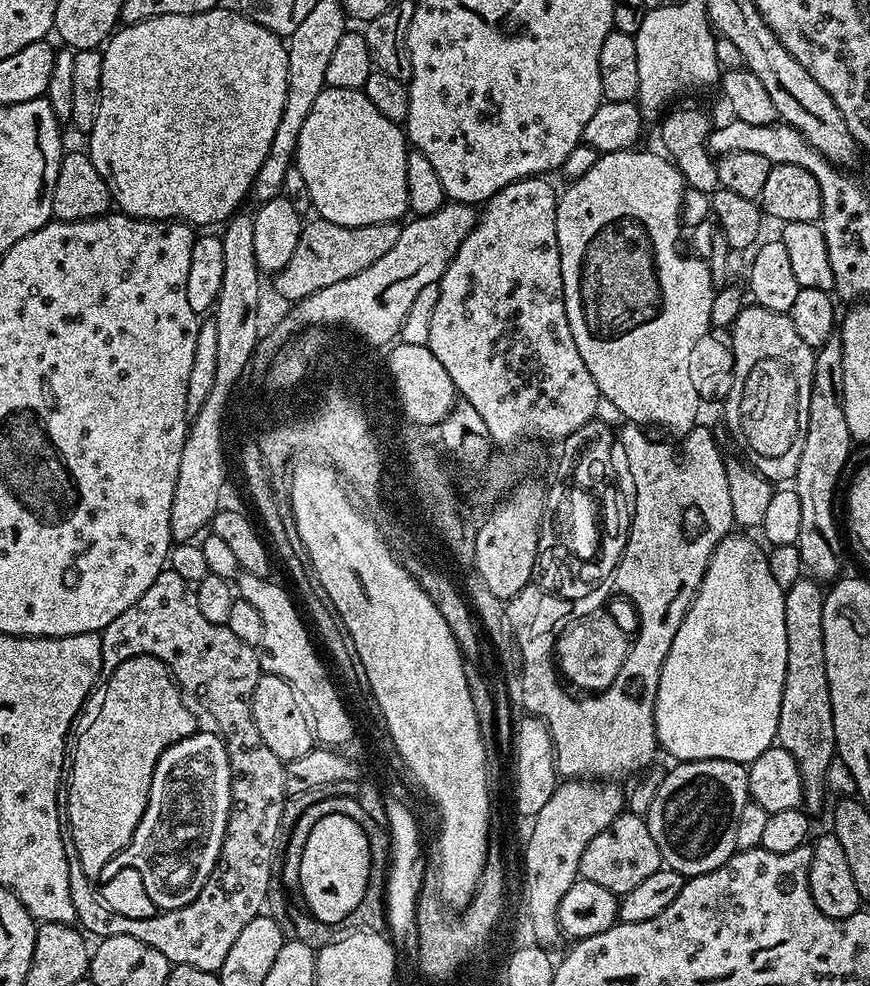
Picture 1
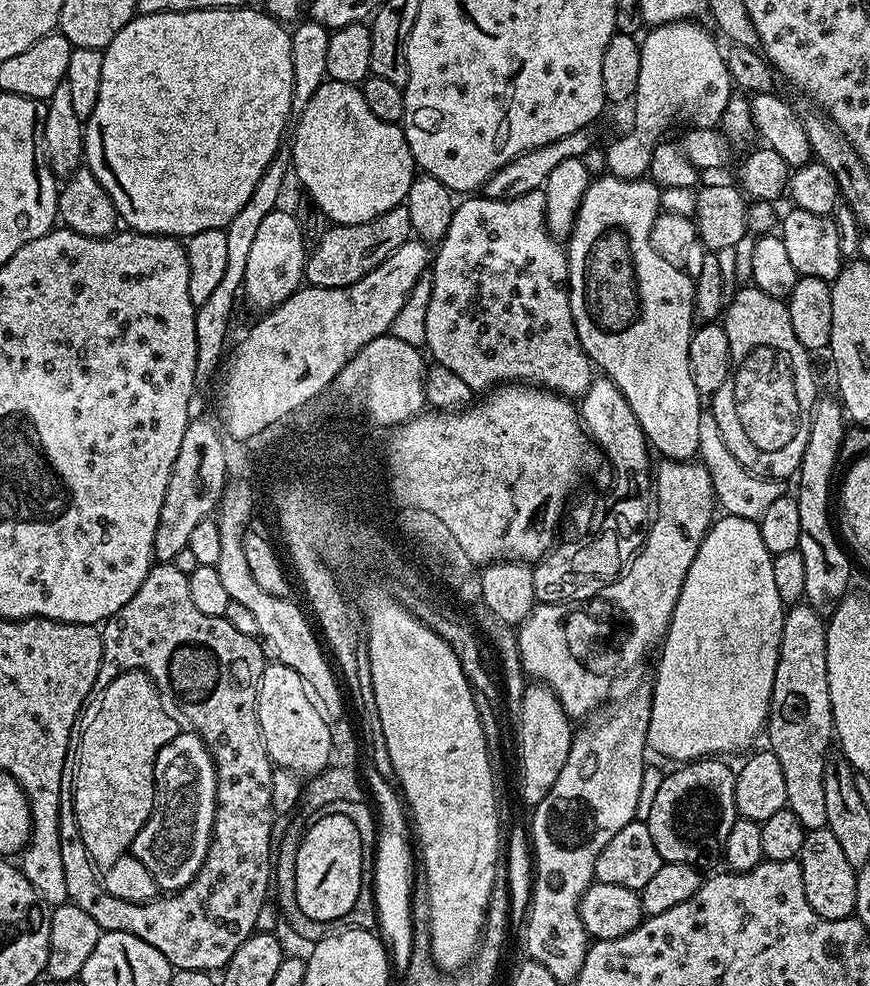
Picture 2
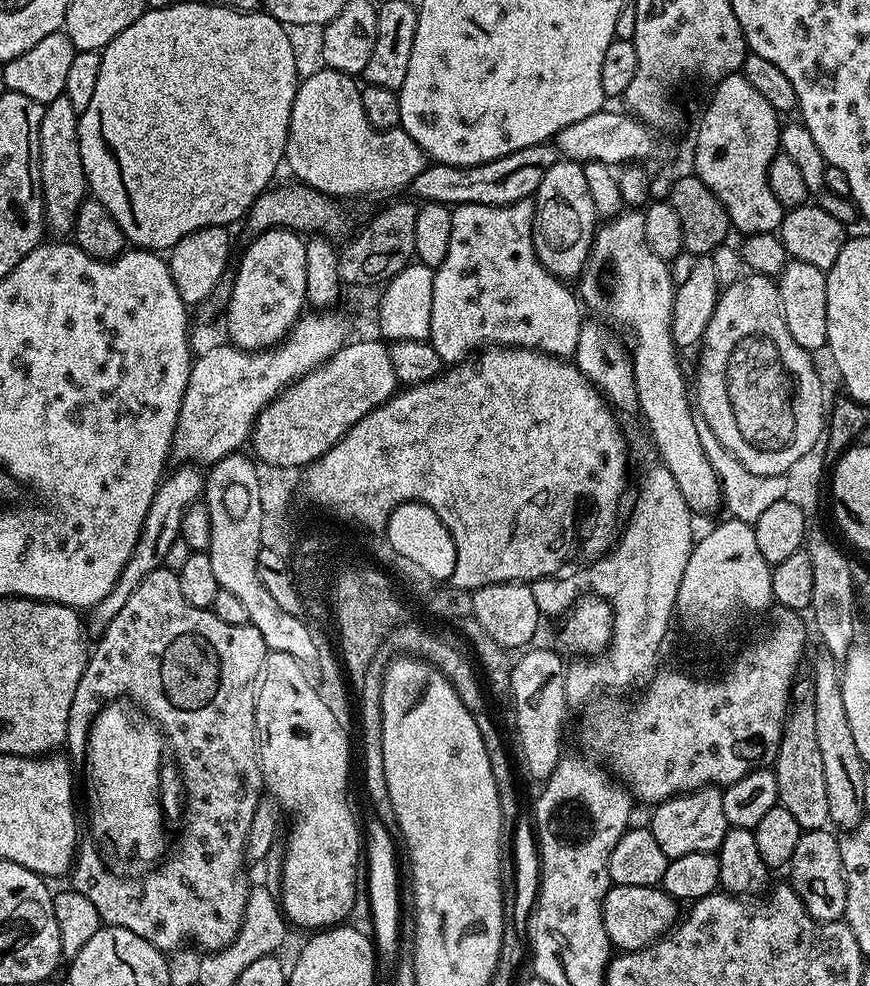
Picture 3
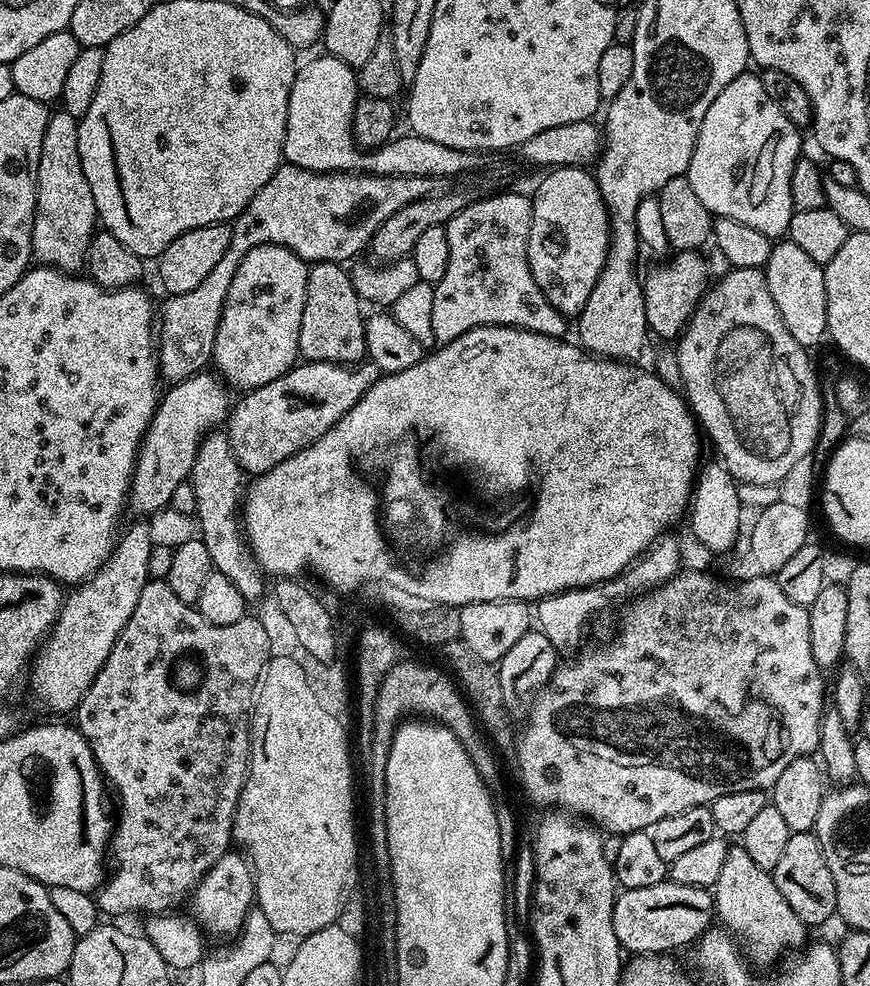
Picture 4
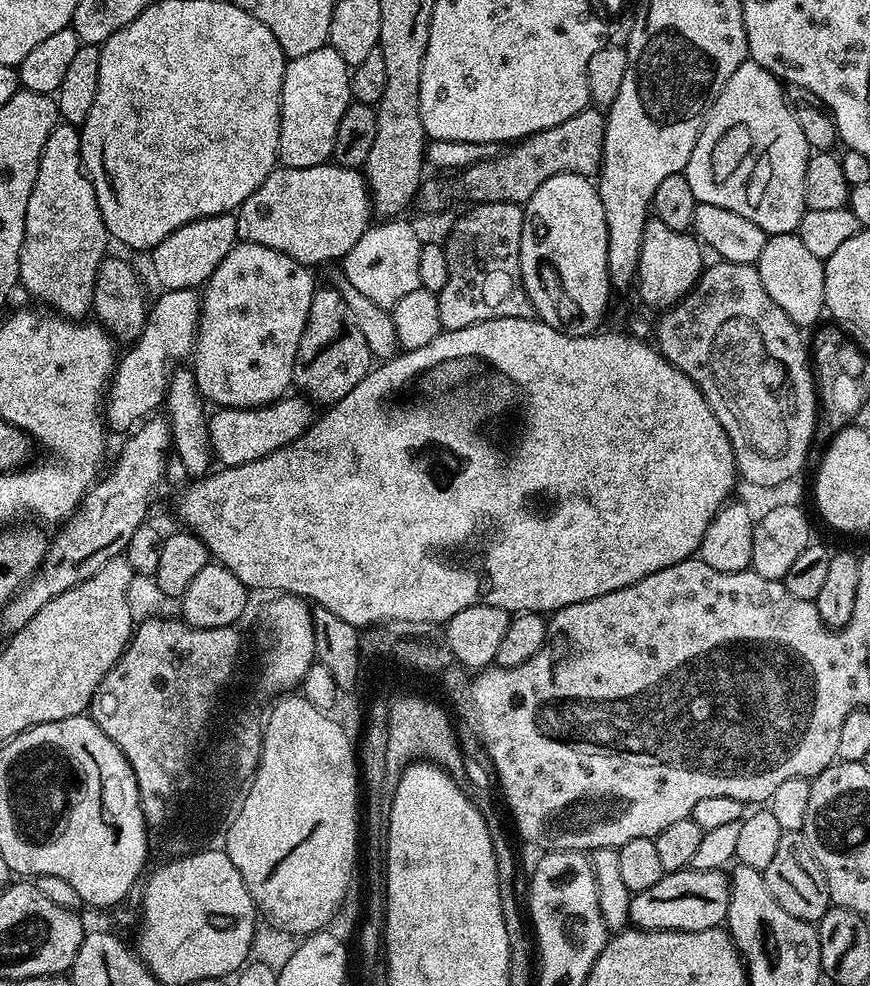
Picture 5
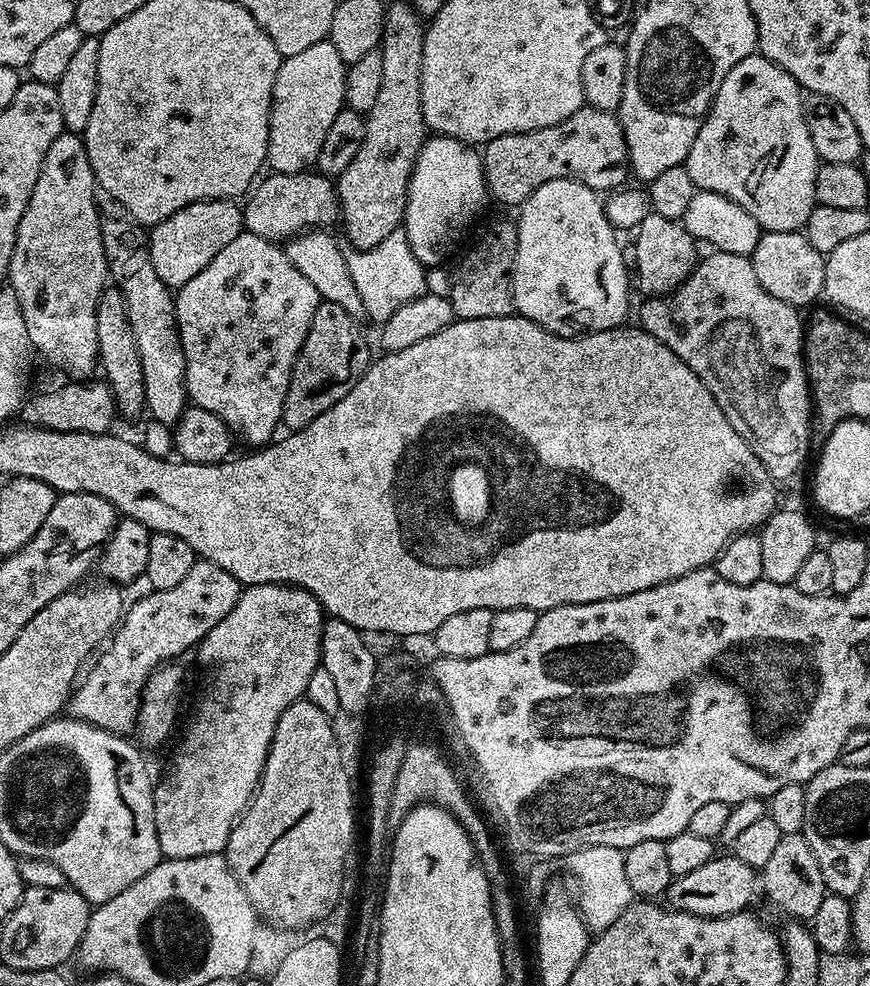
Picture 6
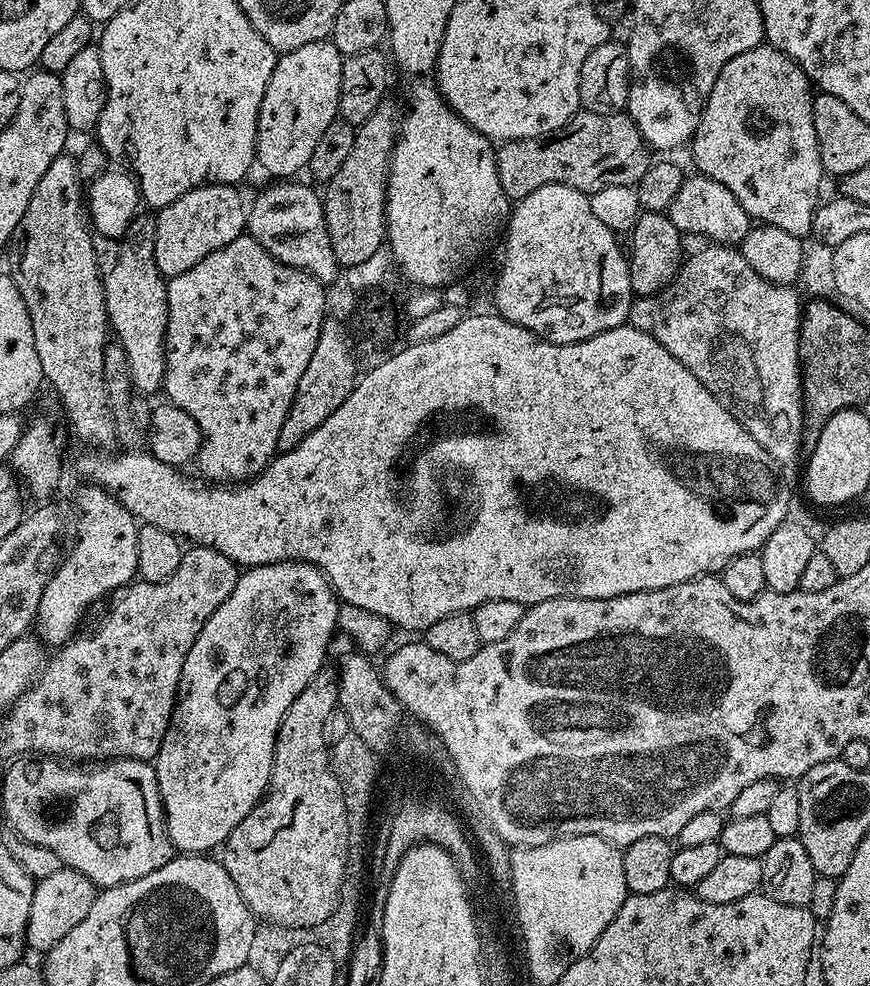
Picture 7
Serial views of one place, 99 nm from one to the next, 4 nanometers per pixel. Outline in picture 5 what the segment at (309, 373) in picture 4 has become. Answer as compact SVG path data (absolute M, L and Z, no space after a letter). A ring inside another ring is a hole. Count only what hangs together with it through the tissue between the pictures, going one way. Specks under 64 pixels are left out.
M285 395L261 408L217 407L216 413L208 416L208 443L212 446L213 457L223 467L233 468L266 458L266 454L297 440L312 424L314 411L313 405L303 395L292 395Z

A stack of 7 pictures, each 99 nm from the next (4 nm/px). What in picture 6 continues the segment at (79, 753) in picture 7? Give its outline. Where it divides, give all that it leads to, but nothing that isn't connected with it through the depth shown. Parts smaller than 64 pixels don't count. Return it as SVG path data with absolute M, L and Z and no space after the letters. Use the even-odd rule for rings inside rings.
M200 558L194 566L190 566L186 578L182 578L178 586L170 586L170 590L148 590L141 600L136 600L133 604L131 601L120 623L117 624L116 631L112 633L110 643L103 649L105 652L96 661L93 659L87 665L86 671L73 687L66 705L67 715L73 720L93 724L96 728L107 732L117 734L128 734L130 730L132 732L140 719L140 702L152 673L157 668L180 658L176 656L182 655L183 652L191 653L200 641L206 638L206 634L210 634L210 630L214 630L214 626L218 626L218 622L222 622L222 618L230 614L230 610L234 610L241 591L242 585L234 578L234 574L222 570L222 566L214 562Z

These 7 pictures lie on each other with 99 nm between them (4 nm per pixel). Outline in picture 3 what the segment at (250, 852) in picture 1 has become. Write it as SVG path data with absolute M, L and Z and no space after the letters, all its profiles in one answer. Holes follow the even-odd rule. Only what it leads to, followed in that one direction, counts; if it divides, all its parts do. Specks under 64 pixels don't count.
M163 566L154 569L150 574L146 574L146 578L142 578L142 582L138 582L138 590L134 590L134 594L130 594L130 598L126 598L126 606L122 606L122 610L118 610L118 614L114 614L114 618L108 624L103 625L102 631L104 633L101 634L100 641L97 644L95 641L94 647L91 649L88 665L82 674L82 678L78 678L78 690L74 690L74 702L70 702L70 718L66 722L66 738L64 739L64 744L69 752L67 752L67 755L73 765L83 765L88 750L88 731L91 730L97 714L103 710L106 702L116 702L121 698L127 698L135 707L143 710L159 725L171 751L173 748L176 751L177 758L180 759L178 768L182 773L183 795L186 797L182 814L184 814L185 822L188 823L188 829L184 832L184 845L180 848L180 857L177 858L176 864L164 864L161 868L158 868L159 866L153 867L151 871L139 878L121 874L116 870L111 872L106 864L107 859L95 839L91 835L86 834L86 837L83 835L77 841L76 858L73 861L70 873L71 891L83 894L92 903L94 910L98 910L101 921L105 925L130 930L134 934L138 934L138 938L146 938L146 942L150 942L160 952L171 954L175 948L180 948L183 944L188 943L197 944L198 947L204 948L200 950L205 953L217 952L219 948L225 948L238 934L242 914L246 910L246 898L250 887L250 881L244 877L243 864L246 864L244 847L254 822L254 810L265 791L262 770L260 769L260 741L256 739L256 690L264 659L269 654L268 647L266 642L262 642L262 634L258 634L258 630L252 624L222 622L222 618L215 616L209 609L190 606L190 602L186 602L186 598L182 598L182 586L178 586L176 573Z

